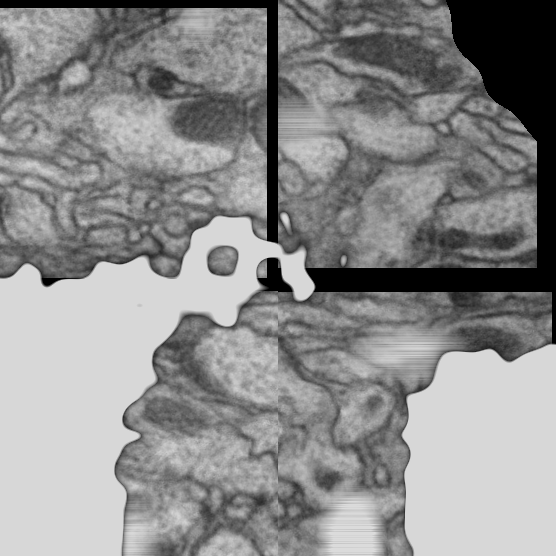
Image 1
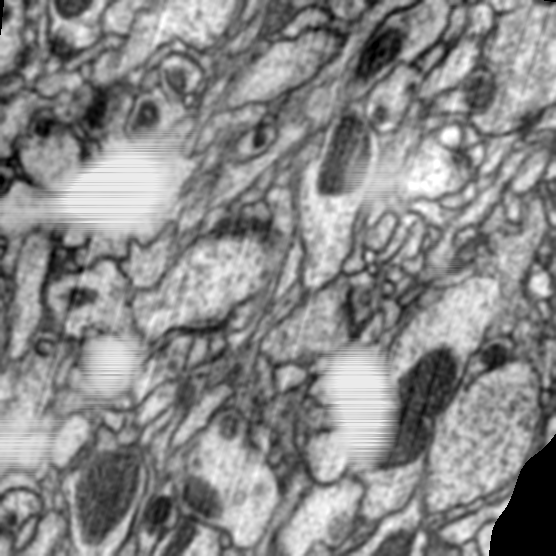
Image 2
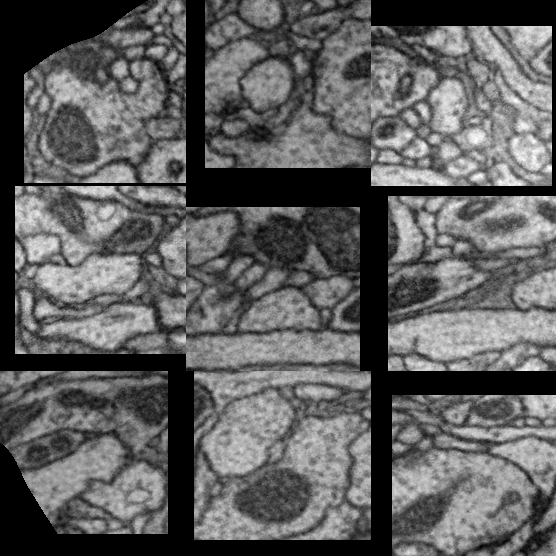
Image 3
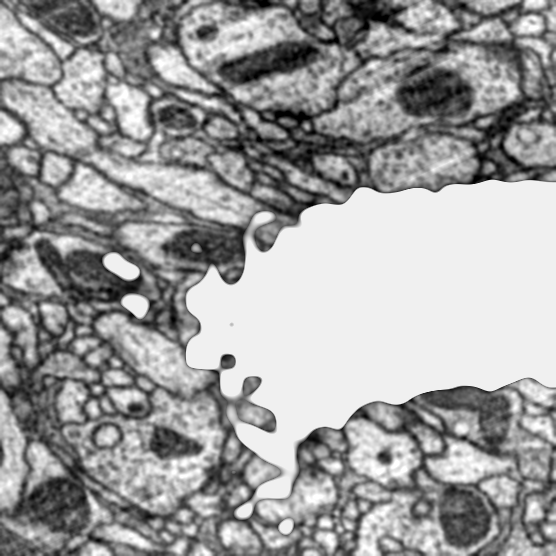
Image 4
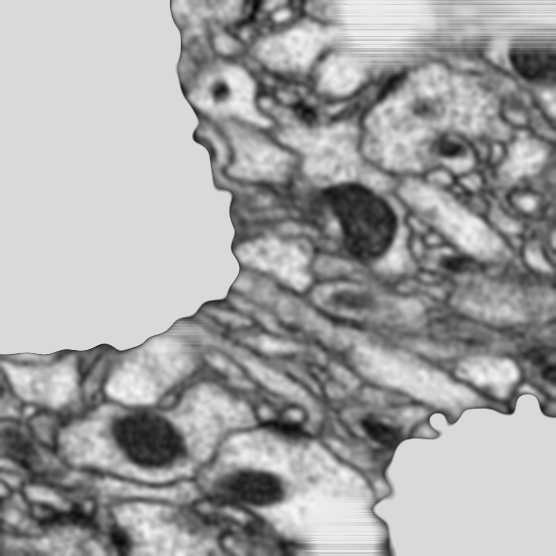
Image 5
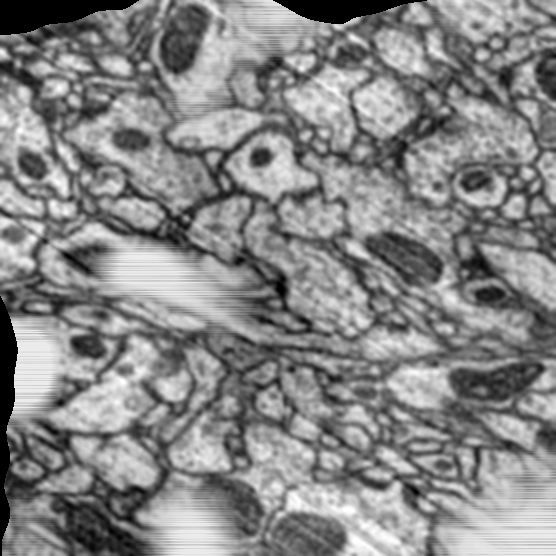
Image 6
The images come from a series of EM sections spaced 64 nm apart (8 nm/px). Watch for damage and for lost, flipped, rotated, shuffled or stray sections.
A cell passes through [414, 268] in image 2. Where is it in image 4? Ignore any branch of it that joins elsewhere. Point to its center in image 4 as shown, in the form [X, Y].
[256, 52]

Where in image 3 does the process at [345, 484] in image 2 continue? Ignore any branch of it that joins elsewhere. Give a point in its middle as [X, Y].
[141, 489]

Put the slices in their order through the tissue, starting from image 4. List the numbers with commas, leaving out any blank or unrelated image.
4, 3, 5, 6, 1, 2

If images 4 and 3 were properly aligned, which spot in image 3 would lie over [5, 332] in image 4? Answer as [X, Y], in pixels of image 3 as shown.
[540, 141]

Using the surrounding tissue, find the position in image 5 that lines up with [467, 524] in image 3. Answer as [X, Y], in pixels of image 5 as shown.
[303, 520]

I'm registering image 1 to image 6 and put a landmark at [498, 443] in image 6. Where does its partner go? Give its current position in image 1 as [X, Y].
[34, 248]

